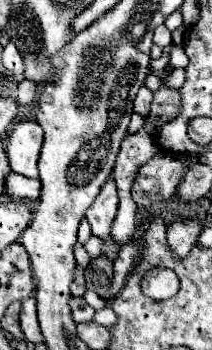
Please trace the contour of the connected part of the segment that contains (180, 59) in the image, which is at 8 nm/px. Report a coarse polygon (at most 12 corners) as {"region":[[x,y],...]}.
{"region":[[171,46],[169,68],[185,68],[189,64],[182,46]]}

